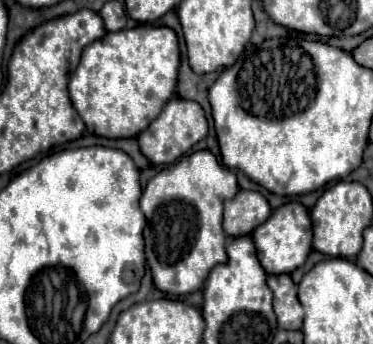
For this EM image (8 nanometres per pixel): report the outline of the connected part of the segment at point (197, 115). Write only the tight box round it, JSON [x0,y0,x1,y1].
[137,95,207,165]

